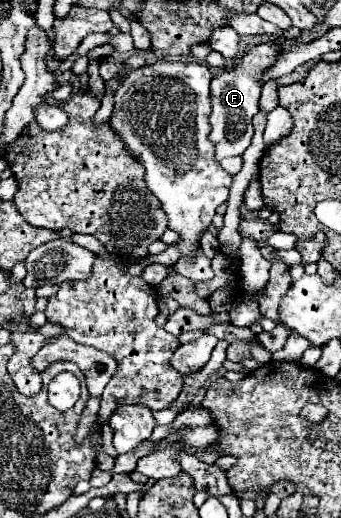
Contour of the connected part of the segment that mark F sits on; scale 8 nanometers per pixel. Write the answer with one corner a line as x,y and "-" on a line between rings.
280,42
256,44
240,56
234,70
222,72
212,78
212,114
210,114
212,132
210,132
210,140
216,144
216,158
218,160
222,160
226,156
242,154
250,146
250,140
254,134
252,118
258,112
262,76
276,62
280,50
282,50

